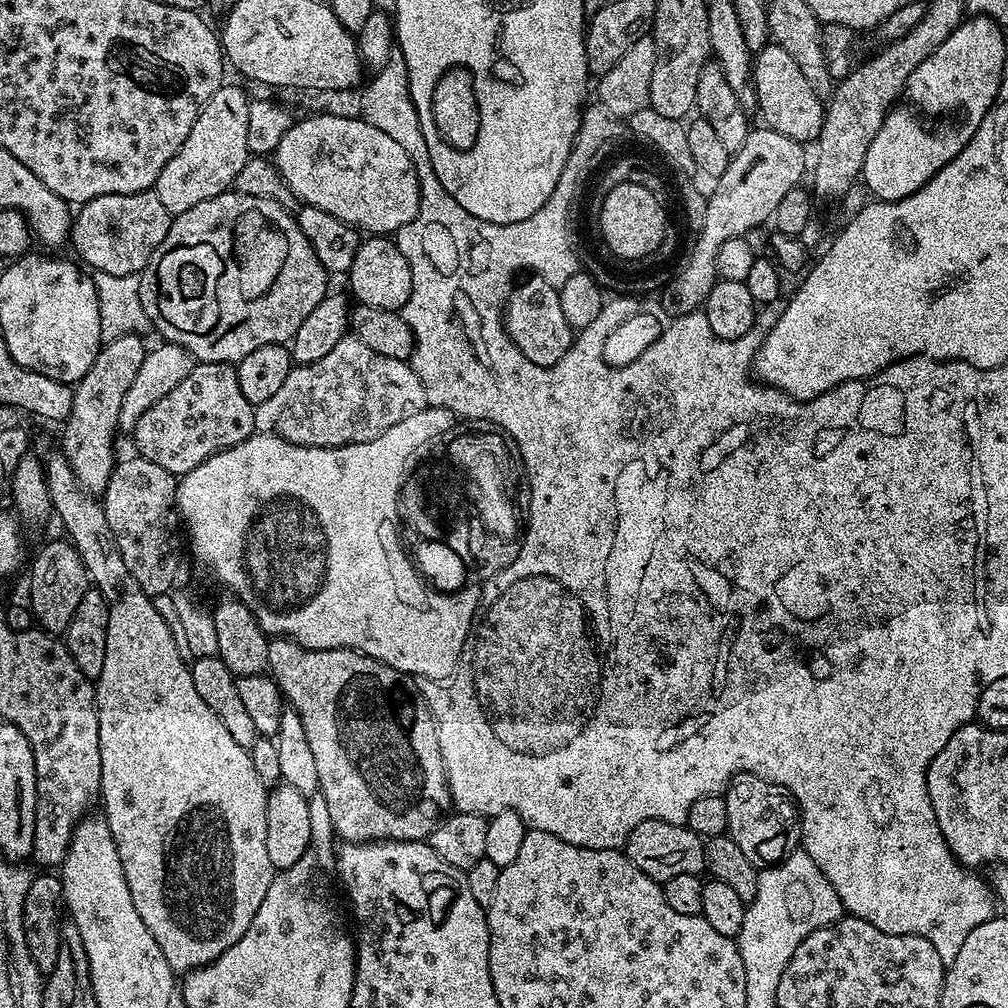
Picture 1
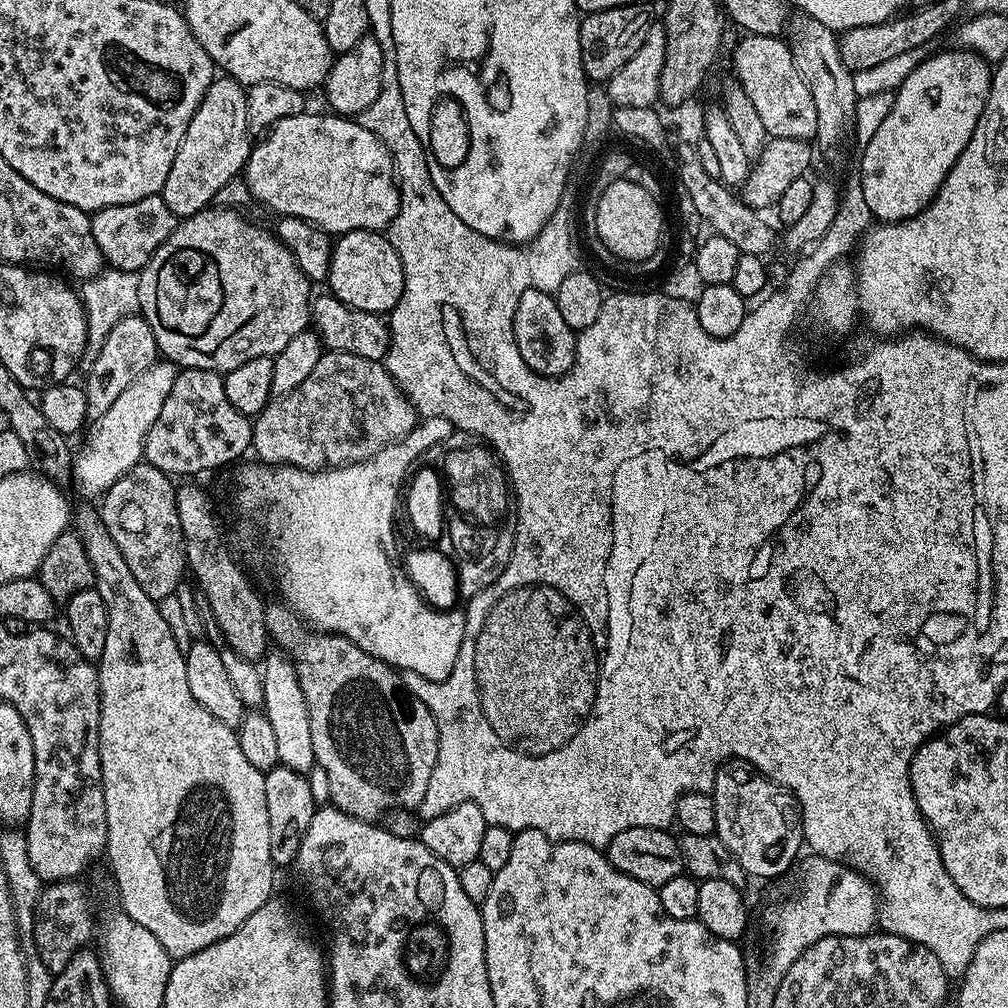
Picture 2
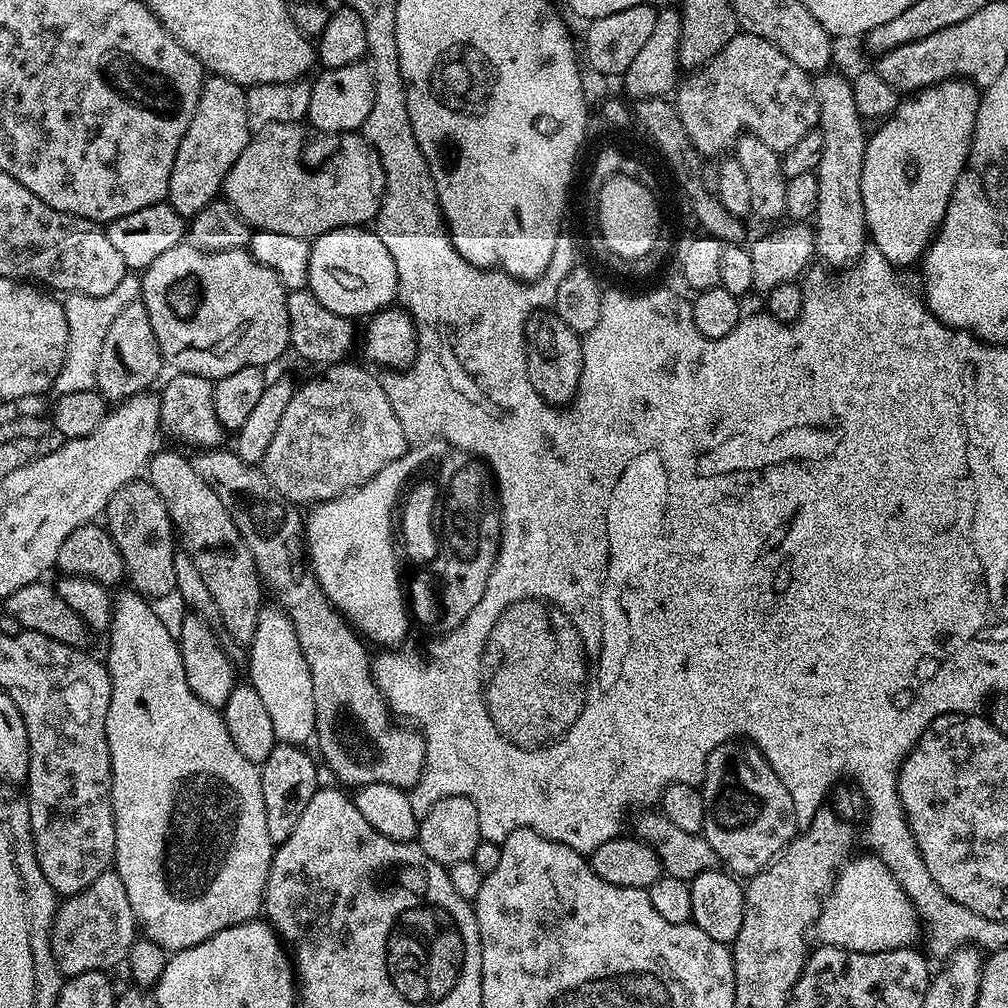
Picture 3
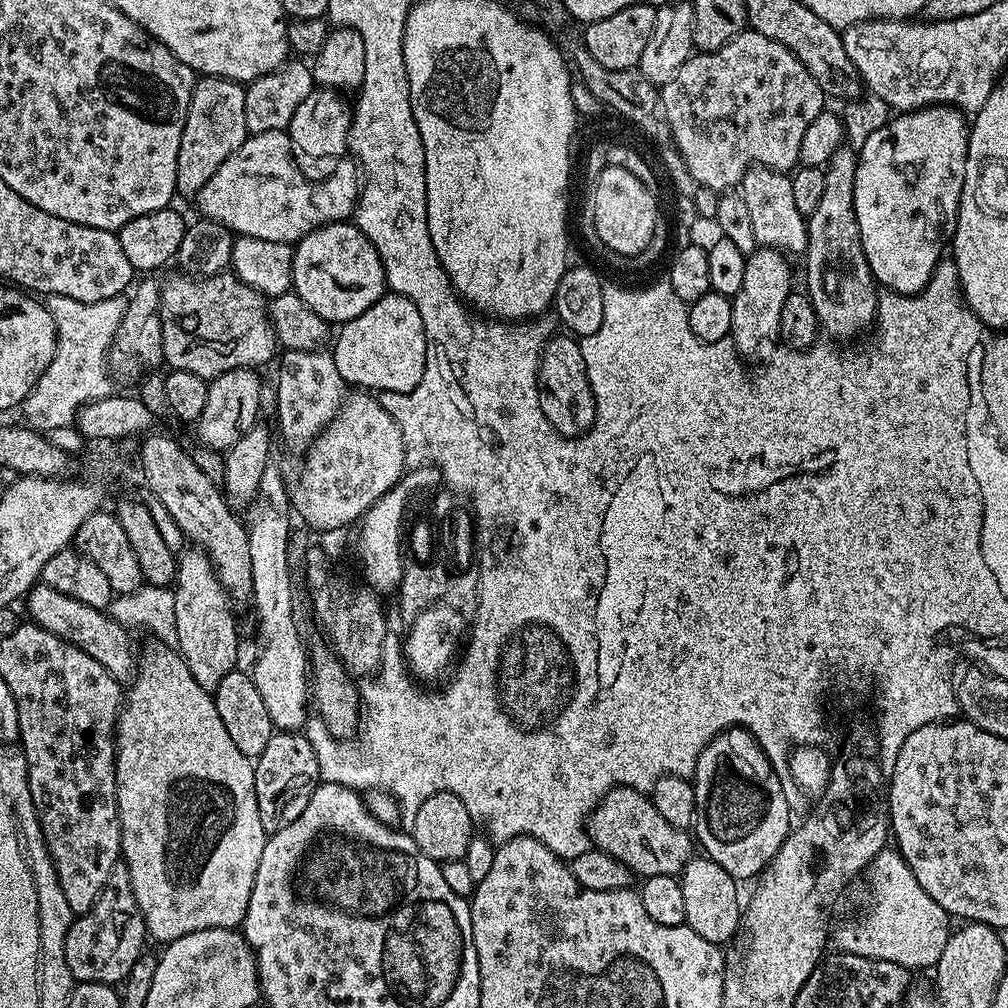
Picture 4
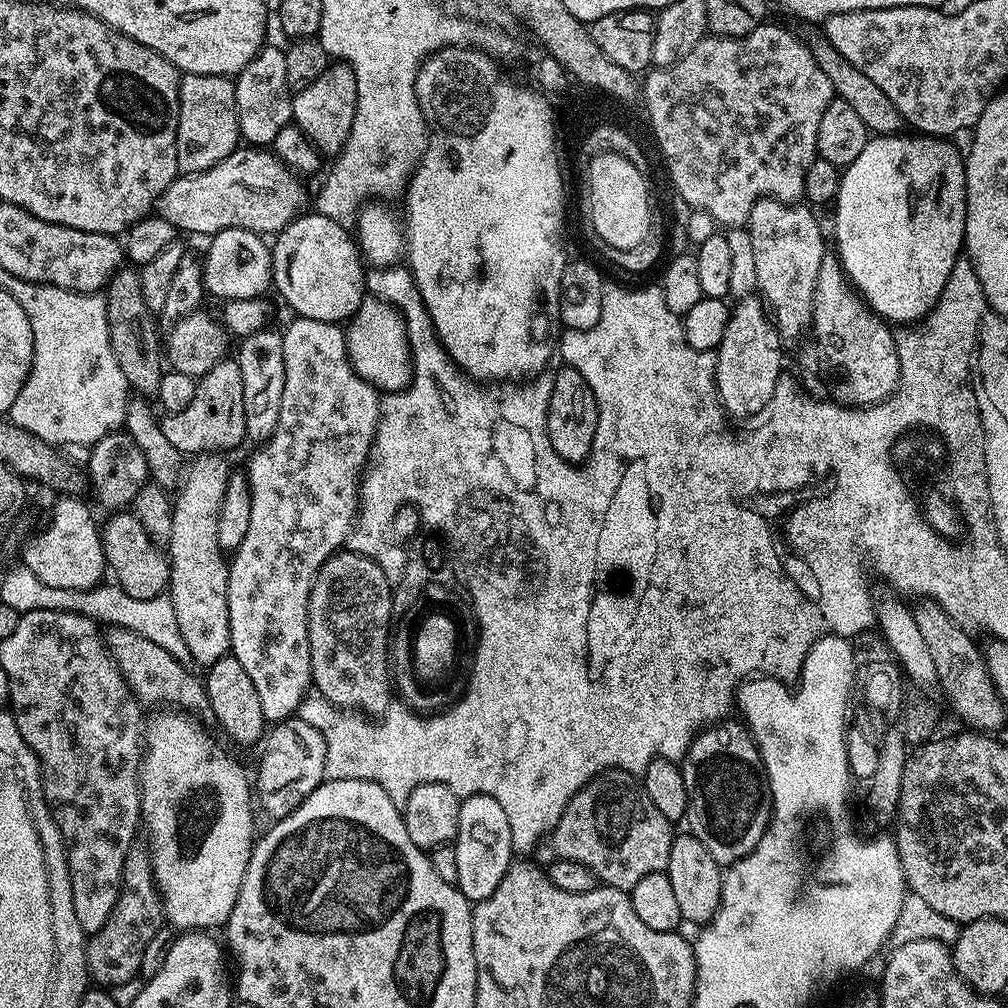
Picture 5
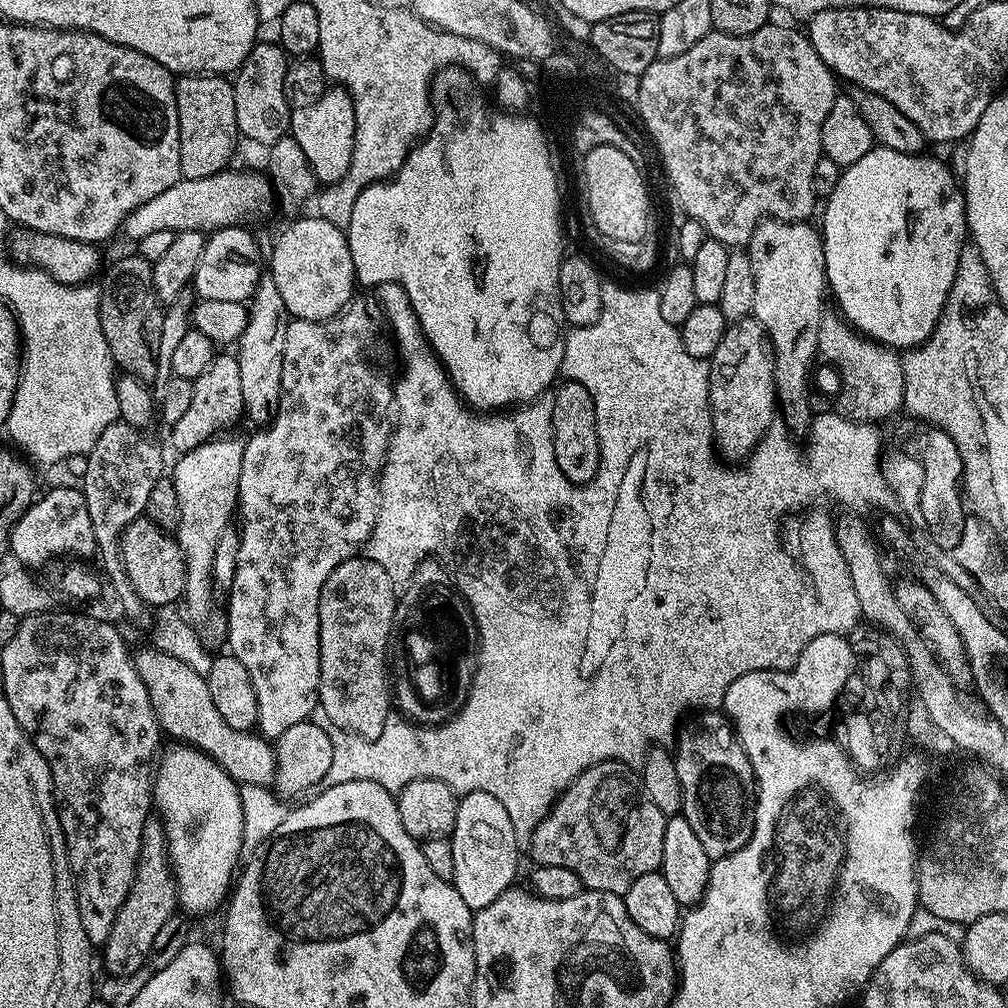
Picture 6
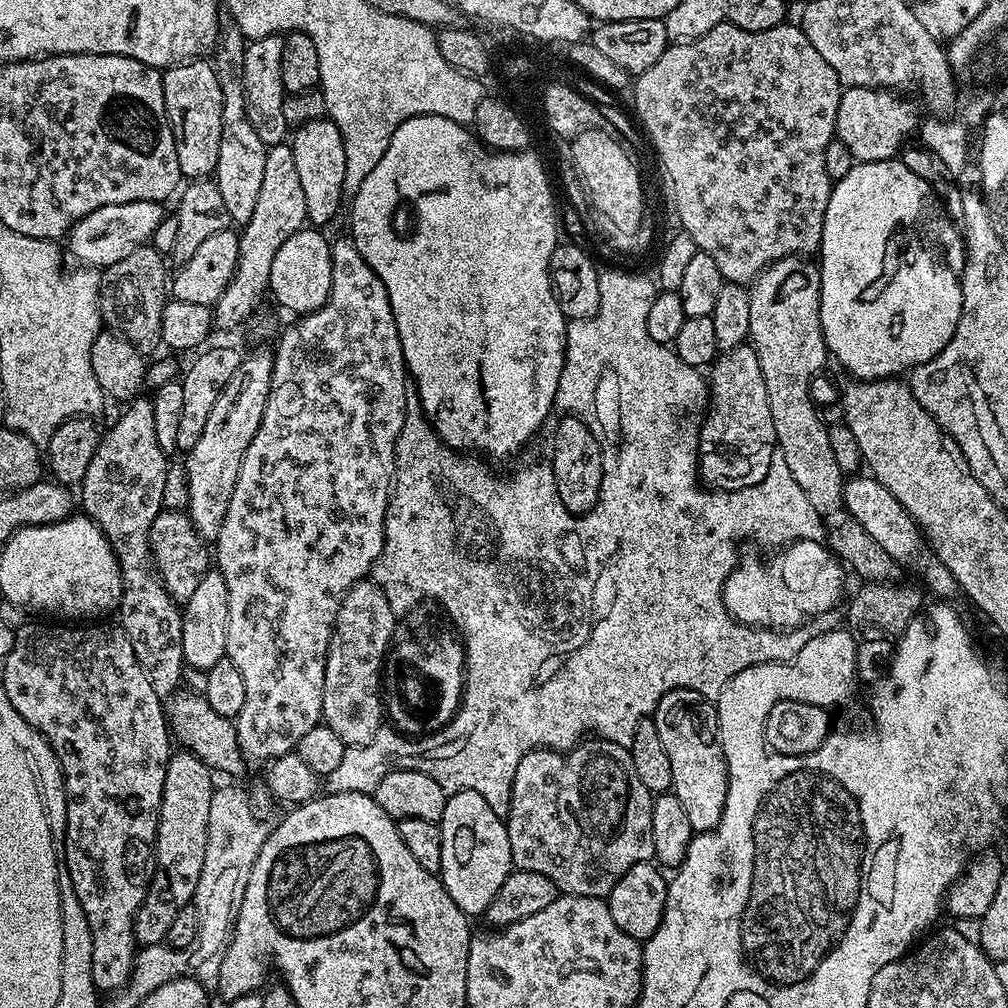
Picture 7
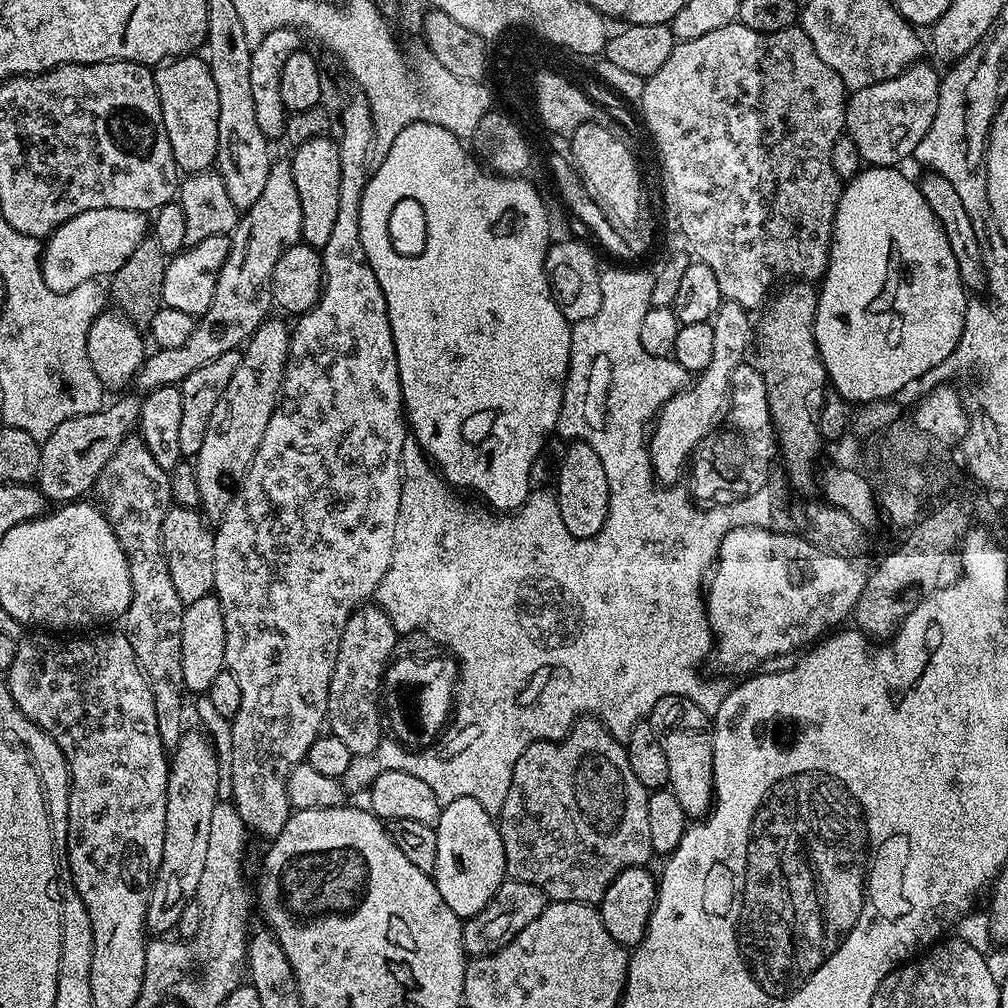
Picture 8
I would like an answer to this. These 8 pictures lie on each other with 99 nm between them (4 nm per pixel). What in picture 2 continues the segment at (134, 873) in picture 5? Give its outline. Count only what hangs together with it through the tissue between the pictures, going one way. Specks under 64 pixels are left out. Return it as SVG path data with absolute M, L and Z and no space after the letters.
M79 879L57 880L41 887L40 897L34 910L34 946L38 946L38 958L46 965L46 970L54 974L63 970L66 962L85 951L98 932L96 912L92 900Z

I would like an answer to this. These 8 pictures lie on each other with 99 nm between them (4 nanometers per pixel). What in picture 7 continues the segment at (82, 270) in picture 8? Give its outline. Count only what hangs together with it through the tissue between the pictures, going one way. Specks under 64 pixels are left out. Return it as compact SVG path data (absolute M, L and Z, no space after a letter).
M154 200L102 206L84 216L72 228L72 250L80 262L100 270L110 267L114 262L122 262L126 254L134 254L134 250L145 247L151 241L154 230L158 230L158 226L165 220L164 207L163 203Z

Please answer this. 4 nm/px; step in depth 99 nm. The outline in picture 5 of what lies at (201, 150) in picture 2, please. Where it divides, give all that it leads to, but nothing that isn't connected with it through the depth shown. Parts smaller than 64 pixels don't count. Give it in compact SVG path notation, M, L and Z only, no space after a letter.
M181 75L176 139L177 169L184 174L210 170L236 151L241 140L235 83L227 76Z

